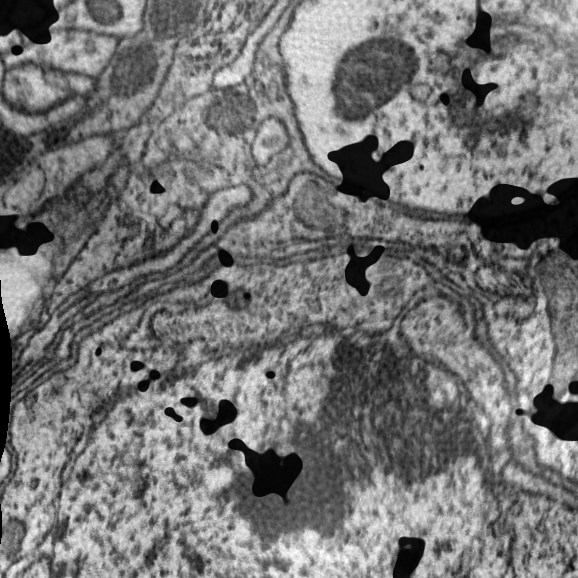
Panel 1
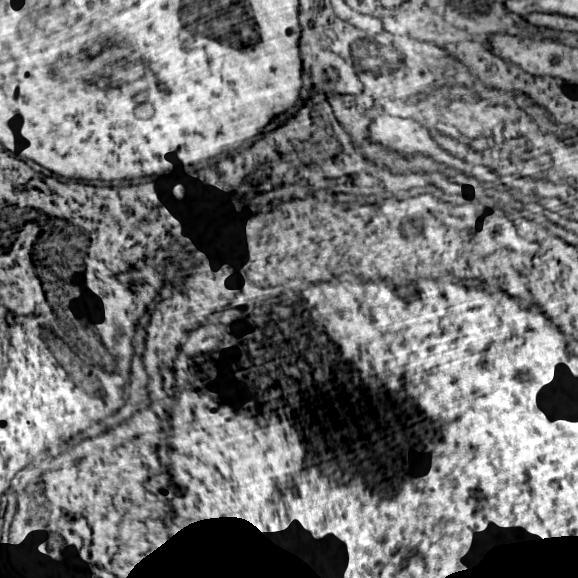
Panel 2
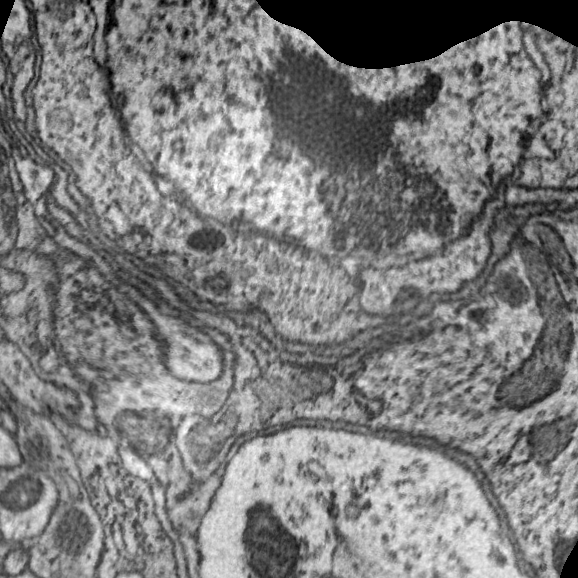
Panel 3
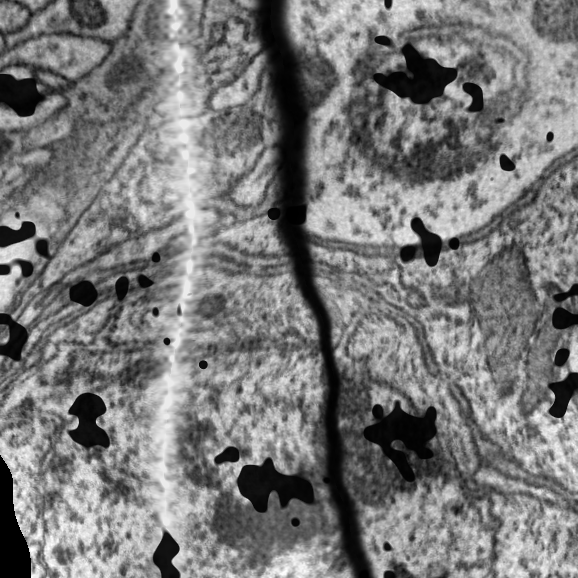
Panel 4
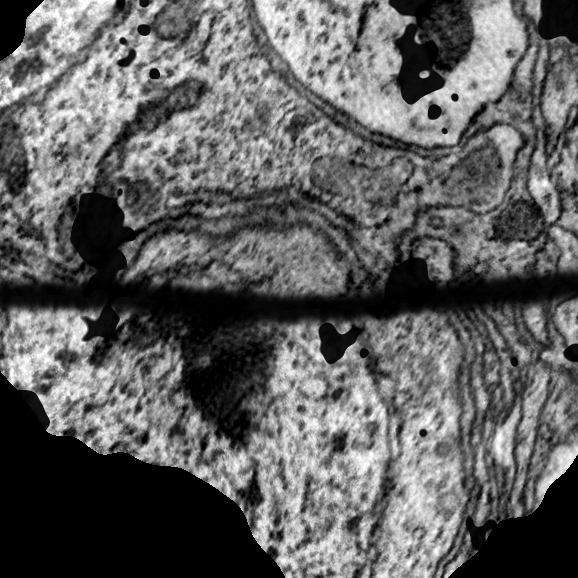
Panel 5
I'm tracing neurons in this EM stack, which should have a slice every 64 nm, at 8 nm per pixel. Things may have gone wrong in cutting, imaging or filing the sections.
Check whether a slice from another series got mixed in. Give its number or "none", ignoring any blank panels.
none

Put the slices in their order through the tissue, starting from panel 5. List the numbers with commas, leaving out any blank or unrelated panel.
5, 3, 2, 1, 4

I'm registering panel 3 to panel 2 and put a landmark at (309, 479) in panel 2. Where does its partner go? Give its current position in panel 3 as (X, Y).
(389, 107)

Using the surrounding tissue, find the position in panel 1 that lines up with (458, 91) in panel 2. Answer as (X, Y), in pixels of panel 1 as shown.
(174, 171)

